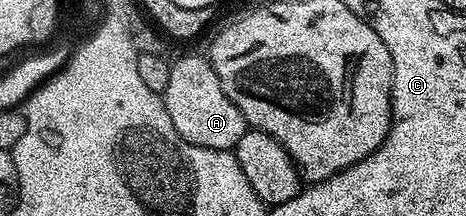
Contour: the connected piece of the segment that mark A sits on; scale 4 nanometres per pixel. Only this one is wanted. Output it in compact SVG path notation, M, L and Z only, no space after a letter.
M204 55L181 56L170 63L169 69L171 78L167 78L163 99L175 130L179 130L181 137L195 146L207 146L211 150L224 152L236 149L247 125L239 106L223 94L223 86L219 82L219 74L215 74L213 63Z

